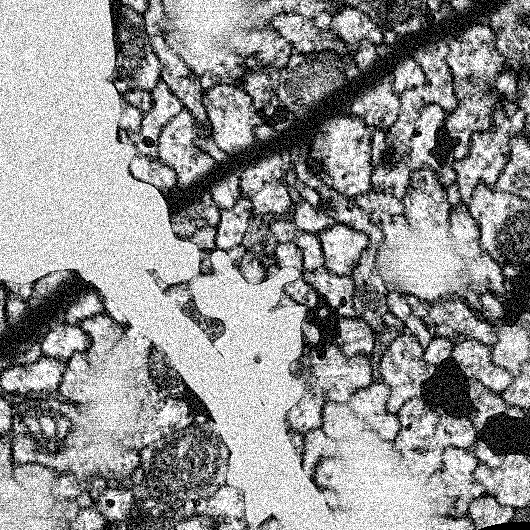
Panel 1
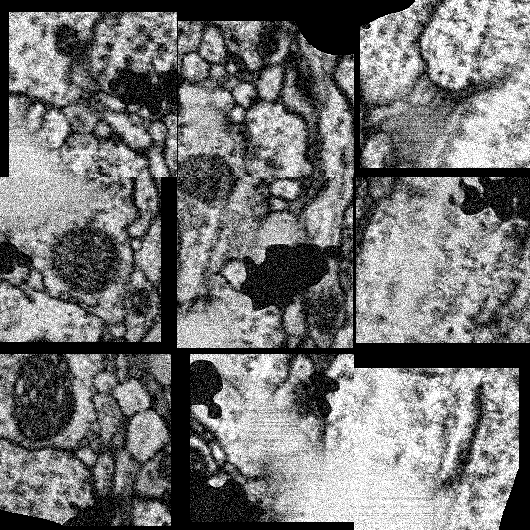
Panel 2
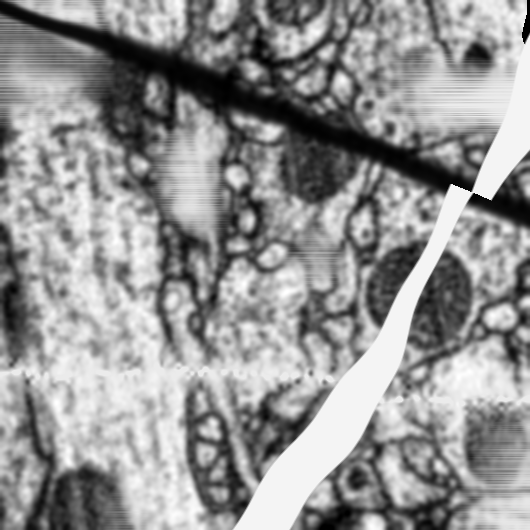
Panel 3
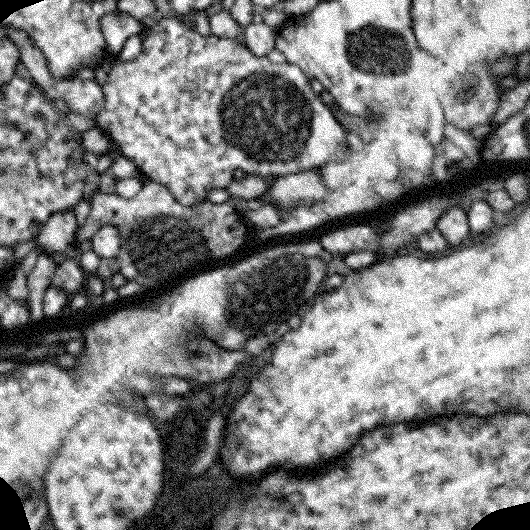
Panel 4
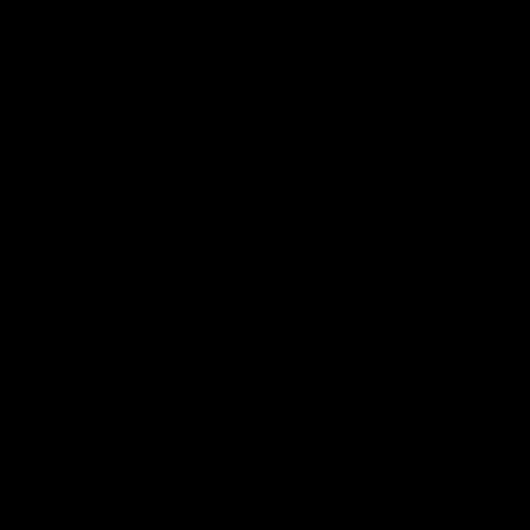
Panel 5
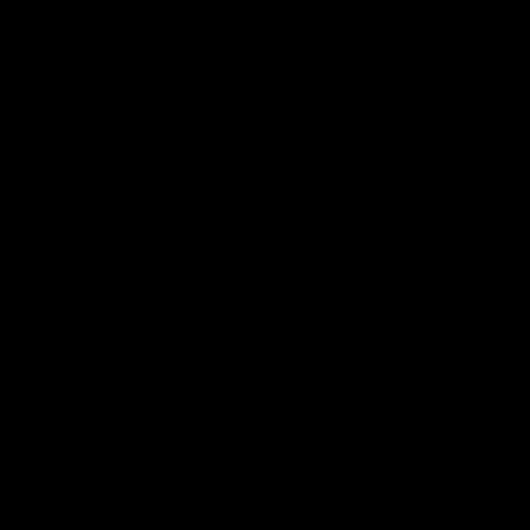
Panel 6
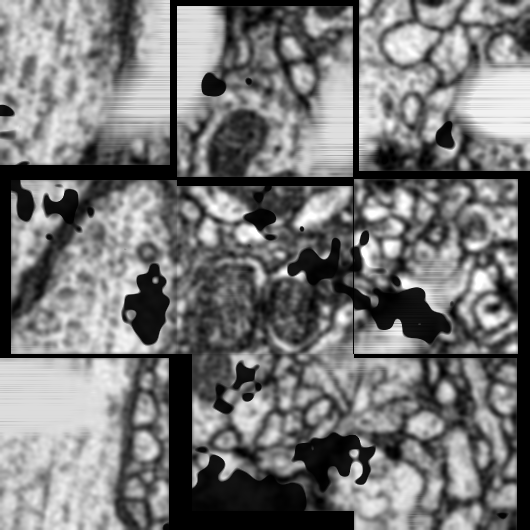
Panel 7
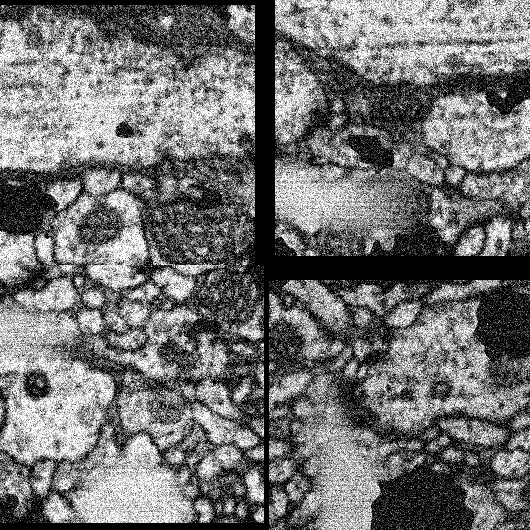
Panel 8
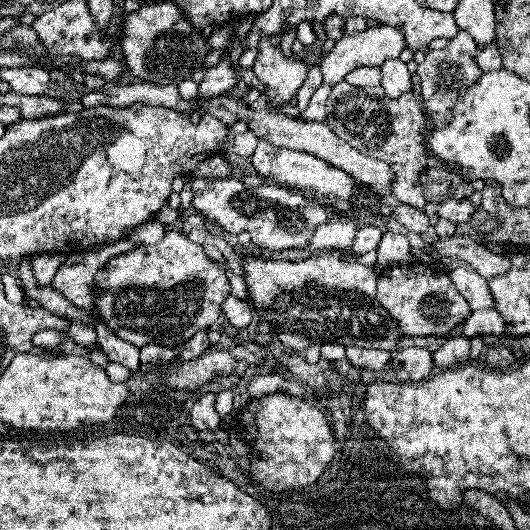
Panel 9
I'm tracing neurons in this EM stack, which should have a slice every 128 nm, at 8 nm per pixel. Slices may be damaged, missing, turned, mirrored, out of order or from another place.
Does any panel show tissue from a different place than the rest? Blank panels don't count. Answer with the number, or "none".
1

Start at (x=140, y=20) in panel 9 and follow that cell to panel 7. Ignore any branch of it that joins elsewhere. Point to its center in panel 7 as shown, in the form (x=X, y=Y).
(x=483, y=225)

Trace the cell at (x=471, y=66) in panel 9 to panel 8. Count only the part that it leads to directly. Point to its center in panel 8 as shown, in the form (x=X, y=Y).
(x=68, y=476)

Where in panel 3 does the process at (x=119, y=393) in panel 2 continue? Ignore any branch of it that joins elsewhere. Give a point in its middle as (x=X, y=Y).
(x=390, y=423)

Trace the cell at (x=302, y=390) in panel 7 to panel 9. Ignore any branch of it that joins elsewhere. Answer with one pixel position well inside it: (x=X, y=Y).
(x=392, y=128)

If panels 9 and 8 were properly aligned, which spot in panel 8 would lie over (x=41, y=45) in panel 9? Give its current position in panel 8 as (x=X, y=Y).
(x=495, y=497)

